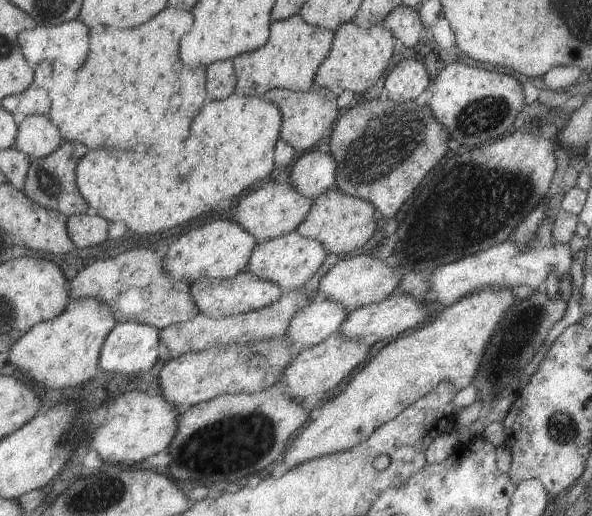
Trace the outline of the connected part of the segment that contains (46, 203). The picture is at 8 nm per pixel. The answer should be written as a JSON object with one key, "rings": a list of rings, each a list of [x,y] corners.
{"rings":[[[64,141],[56,151],[49,153],[46,157],[31,158],[25,177],[23,194],[43,208],[64,214],[66,217],[85,214],[88,205],[75,184],[75,167],[87,150],[85,145]]]}

